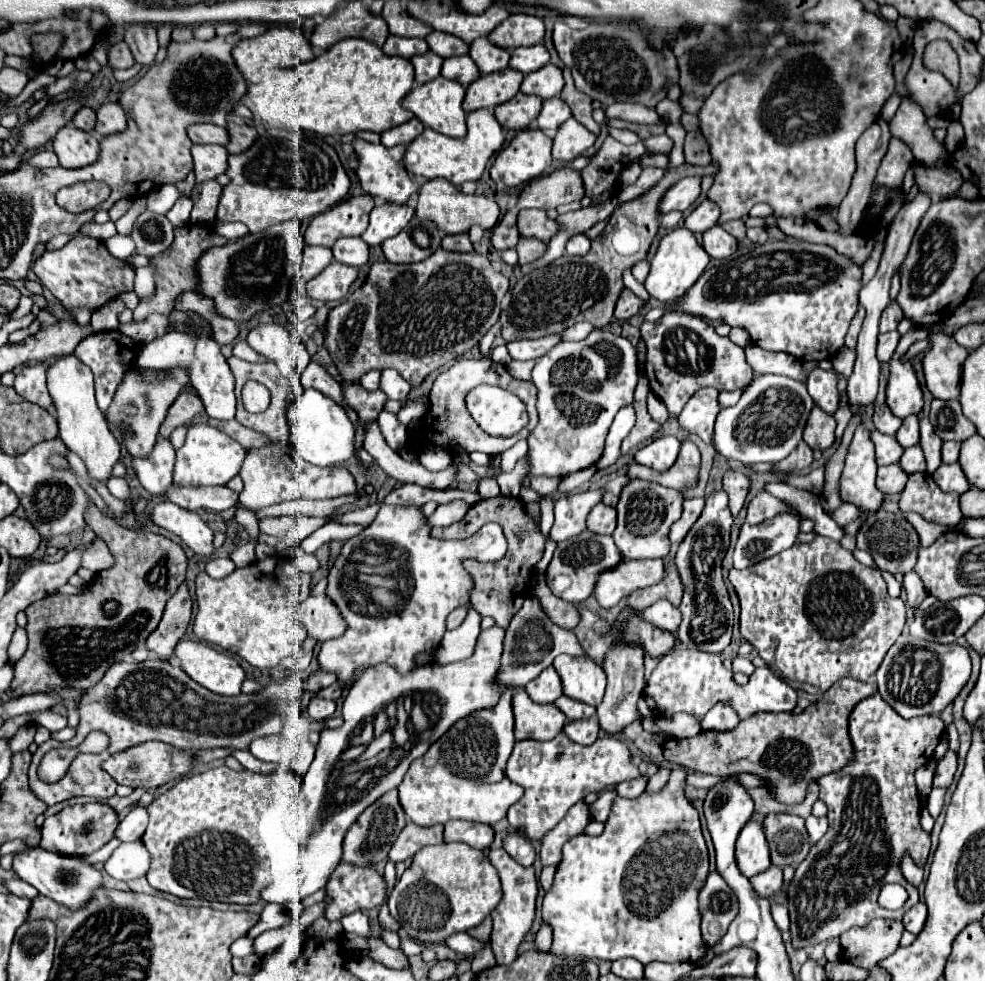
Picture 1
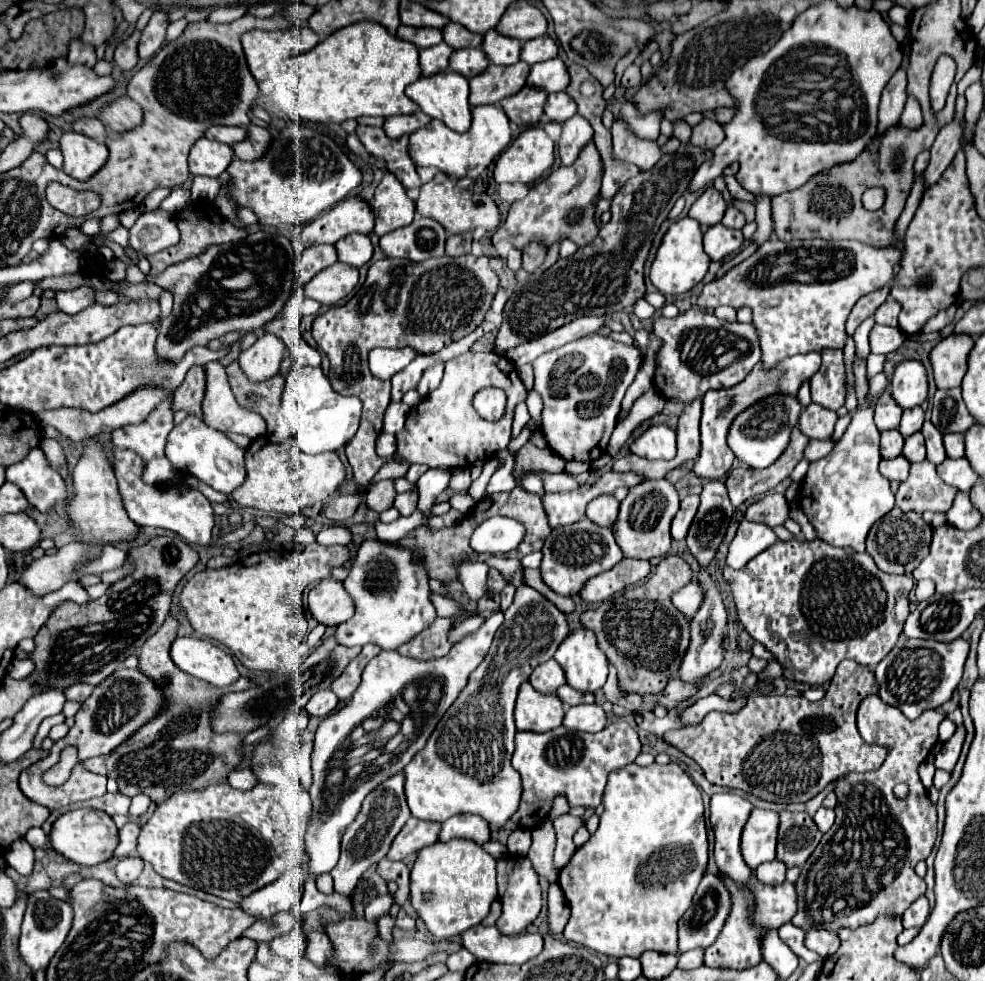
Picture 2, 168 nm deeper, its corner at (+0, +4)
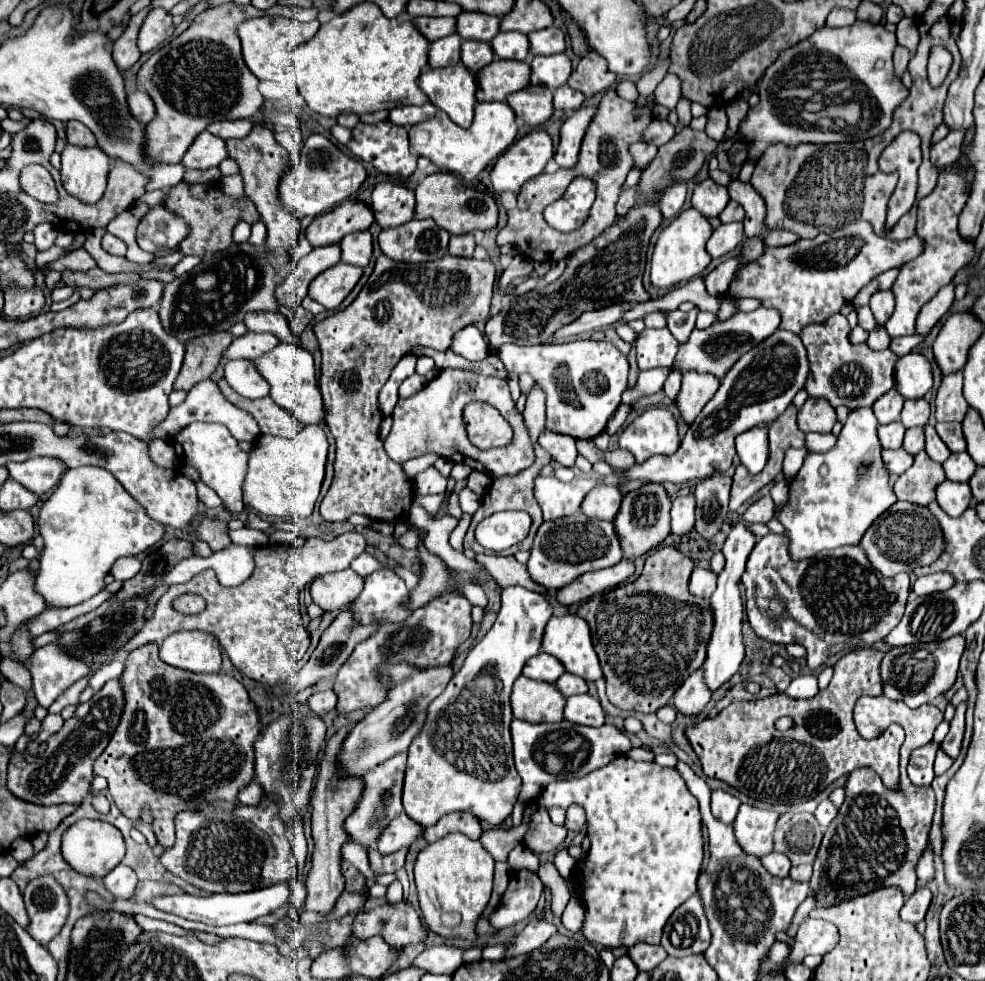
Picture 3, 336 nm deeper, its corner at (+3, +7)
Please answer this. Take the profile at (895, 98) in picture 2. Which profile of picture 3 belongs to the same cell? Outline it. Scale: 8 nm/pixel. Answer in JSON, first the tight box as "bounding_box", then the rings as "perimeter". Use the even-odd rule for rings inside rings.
{"bounding_box":[893,47,911,77],"perimeter":[[[897,47],[895,55],[893,55],[893,65],[895,65],[895,75],[903,77],[903,73],[907,71],[907,63],[909,63],[911,53],[905,47]]]}

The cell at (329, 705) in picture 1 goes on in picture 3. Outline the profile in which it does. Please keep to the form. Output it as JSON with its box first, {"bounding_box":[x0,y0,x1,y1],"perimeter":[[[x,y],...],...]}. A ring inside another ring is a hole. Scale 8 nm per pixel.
{"bounding_box":[307,689,337,715],"perimeter":[[[325,689],[325,691],[315,691],[309,699],[307,699],[307,705],[309,709],[315,713],[315,715],[325,715],[329,711],[335,709],[337,705],[337,695],[333,689]]]}

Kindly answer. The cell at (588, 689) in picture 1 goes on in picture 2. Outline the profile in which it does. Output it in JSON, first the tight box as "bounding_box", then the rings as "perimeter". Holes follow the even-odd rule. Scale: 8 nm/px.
{"bounding_box":[554,628,608,692],"perimeter":[[[588,628],[570,630],[570,636],[558,646],[554,660],[562,666],[568,684],[576,690],[596,692],[606,682],[608,660],[598,648],[594,632]]]}

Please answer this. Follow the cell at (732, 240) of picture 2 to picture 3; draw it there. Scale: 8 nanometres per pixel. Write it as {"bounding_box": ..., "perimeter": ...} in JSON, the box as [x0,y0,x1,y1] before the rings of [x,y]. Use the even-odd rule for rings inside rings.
{"bounding_box":[707,223,743,259],"perimeter":[[[727,223],[713,229],[713,235],[707,241],[707,251],[713,259],[719,259],[737,249],[743,241],[743,223]]]}

